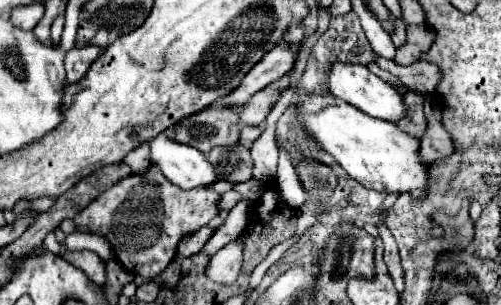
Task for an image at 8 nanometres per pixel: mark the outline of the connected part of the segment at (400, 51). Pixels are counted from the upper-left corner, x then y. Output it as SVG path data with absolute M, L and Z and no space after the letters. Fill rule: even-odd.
M427 24L423 26L407 26L407 44L397 48L395 62L401 66L417 62L433 44L435 30Z

